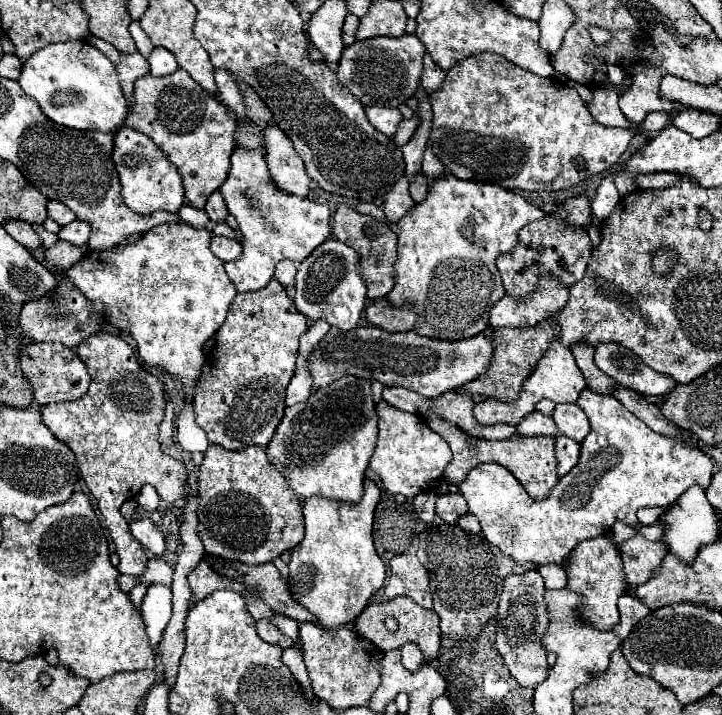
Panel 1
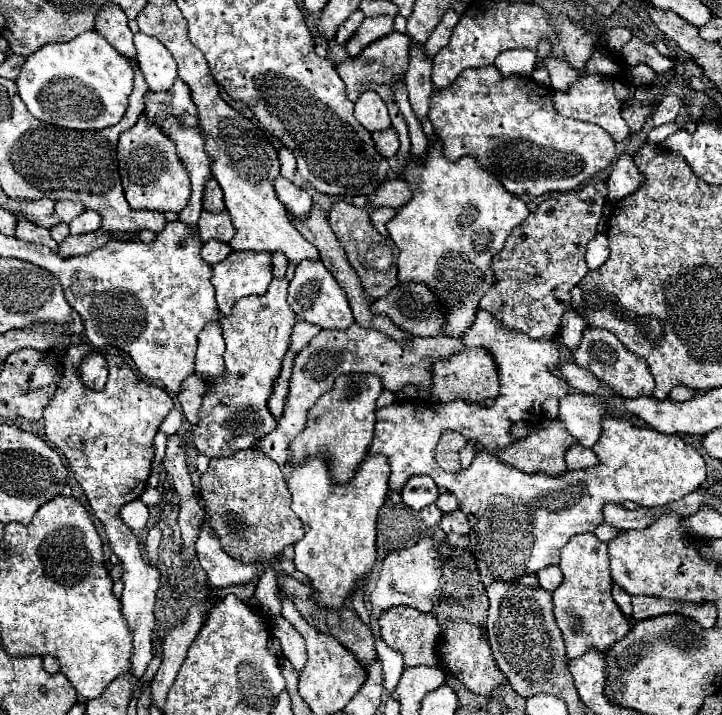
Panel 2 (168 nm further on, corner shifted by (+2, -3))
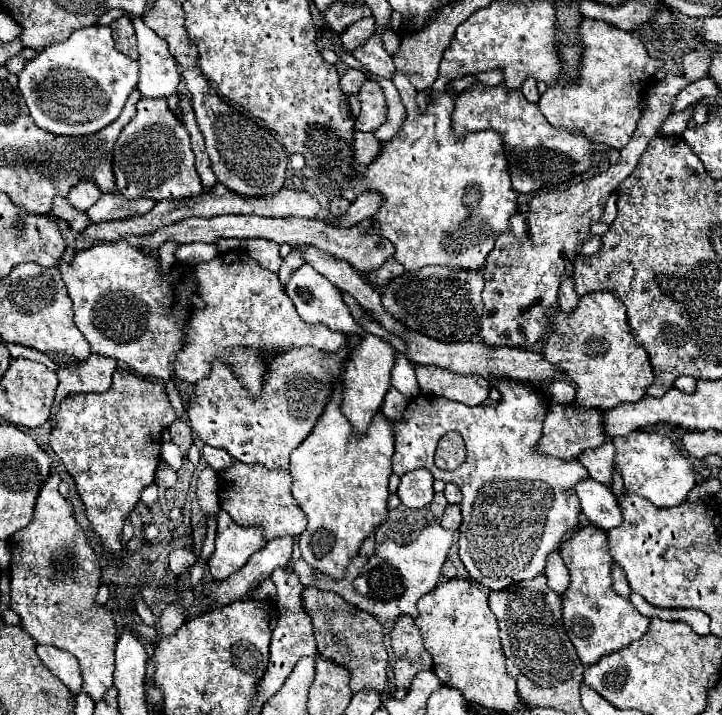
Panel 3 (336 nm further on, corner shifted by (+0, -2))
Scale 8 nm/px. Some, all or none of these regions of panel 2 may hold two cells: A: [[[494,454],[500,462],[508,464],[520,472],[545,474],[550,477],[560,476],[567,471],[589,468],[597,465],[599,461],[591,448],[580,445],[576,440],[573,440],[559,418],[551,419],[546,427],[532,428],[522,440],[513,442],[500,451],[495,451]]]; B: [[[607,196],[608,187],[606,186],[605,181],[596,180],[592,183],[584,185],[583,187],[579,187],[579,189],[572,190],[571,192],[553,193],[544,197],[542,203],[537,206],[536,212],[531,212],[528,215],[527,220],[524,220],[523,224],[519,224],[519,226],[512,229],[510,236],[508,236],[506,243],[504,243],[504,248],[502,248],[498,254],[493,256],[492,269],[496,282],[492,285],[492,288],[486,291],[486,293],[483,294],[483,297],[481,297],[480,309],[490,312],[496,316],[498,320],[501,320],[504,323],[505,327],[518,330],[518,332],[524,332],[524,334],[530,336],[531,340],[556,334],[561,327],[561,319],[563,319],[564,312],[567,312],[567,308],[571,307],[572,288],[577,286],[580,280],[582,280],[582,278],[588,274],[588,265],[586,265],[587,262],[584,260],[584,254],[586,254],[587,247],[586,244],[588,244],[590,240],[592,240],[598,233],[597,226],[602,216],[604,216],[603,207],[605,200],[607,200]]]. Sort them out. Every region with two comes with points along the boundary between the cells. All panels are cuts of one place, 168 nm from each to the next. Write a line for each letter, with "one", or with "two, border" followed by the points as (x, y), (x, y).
A: two, border (577, 443), (573, 443), (563, 454), (567, 470)
B: one

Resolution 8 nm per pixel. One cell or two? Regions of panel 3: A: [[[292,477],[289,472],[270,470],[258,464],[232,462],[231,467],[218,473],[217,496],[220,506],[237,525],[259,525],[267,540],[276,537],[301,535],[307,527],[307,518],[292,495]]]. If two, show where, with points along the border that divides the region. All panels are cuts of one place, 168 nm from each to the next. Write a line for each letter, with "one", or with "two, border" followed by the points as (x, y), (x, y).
A: one

